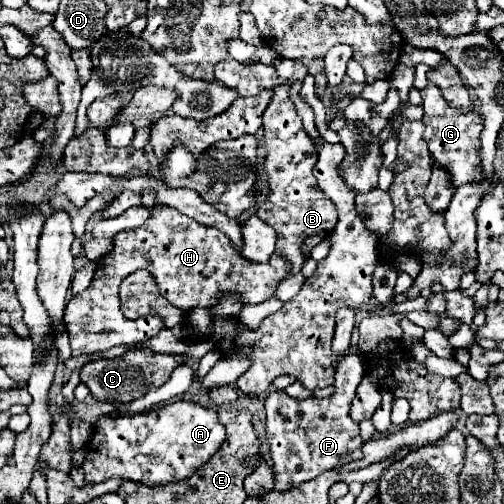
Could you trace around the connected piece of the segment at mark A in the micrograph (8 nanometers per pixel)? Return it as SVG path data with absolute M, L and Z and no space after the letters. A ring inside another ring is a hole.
M176 401L176 403L170 403L170 405L168 405L168 403L166 403L166 405L156 405L156 407L152 407L150 411L138 413L138 415L118 415L118 417L114 417L114 419L112 419L110 415L102 415L102 417L98 419L96 427L94 427L94 435L92 435L92 439L90 439L90 451L88 451L88 455L86 455L86 461L84 461L82 469L84 469L84 473L86 473L86 481L88 481L88 483L102 483L102 481L108 481L108 479L112 479L112 477L120 477L120 479L128 479L128 481L136 481L136 483L144 483L144 485L154 485L154 487L158 487L158 485L168 485L168 483L178 483L178 481L186 481L188 477L192 477L194 471L198 471L198 469L222 447L224 439L226 439L226 429L224 429L224 425L218 421L216 411L214 411L214 409L204 409L202 405L190 403L190 401Z

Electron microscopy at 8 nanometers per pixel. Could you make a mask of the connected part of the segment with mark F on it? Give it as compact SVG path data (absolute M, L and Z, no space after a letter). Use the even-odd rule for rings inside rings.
M358 353L346 355L338 363L338 381L336 393L328 399L294 399L284 391L272 391L266 397L266 429L268 429L268 443L272 449L272 459L276 467L274 475L274 489L288 491L298 487L304 481L318 477L324 471L342 467L346 463L362 459L362 437L358 431L358 423L350 417L350 405L354 399L354 391L358 381L362 381L364 361Z

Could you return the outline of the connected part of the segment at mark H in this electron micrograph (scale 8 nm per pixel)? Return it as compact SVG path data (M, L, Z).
M156 205L150 219L137 229L120 231L114 237L112 251L98 259L98 273L92 285L68 301L64 321L70 333L72 355L108 351L116 345L144 341L142 329L132 329L118 307L118 287L130 273L148 269L158 283L162 295L178 309L190 311L194 307L216 305L222 293L234 293L242 305L262 303L274 295L280 281L290 275L290 263L282 255L274 255L270 263L252 263L244 259L230 239L214 229L196 223L168 205Z

